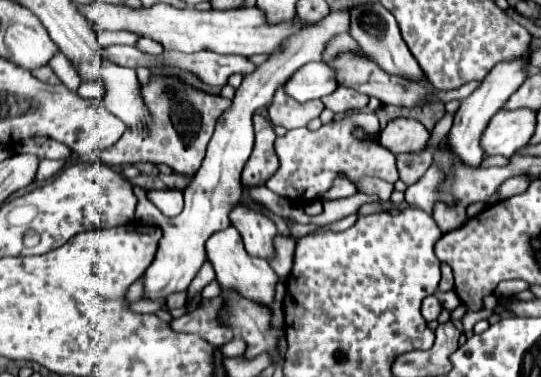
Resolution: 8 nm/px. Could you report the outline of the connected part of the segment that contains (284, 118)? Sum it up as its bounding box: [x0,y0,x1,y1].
[270,88,324,130]

